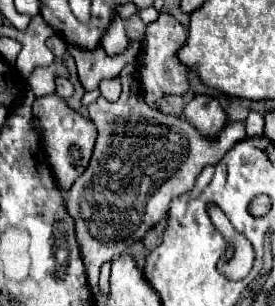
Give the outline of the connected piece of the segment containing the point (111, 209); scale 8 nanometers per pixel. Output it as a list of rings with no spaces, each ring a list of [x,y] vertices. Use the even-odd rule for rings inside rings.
[[[129,64],[129,80],[123,84],[121,98],[117,102],[107,102],[105,98],[99,98],[97,102],[89,104],[89,118],[97,126],[99,136],[87,170],[69,190],[65,208],[75,220],[75,232],[89,284],[97,284],[101,264],[127,252],[133,242],[143,240],[147,230],[157,226],[169,214],[171,200],[179,194],[187,194],[195,186],[195,180],[205,166],[221,160],[221,156],[231,146],[245,138],[245,126],[243,122],[229,122],[225,130],[217,136],[217,140],[205,140],[187,120],[163,114],[143,100],[143,92],[139,90],[139,82],[135,78],[135,64]]]

